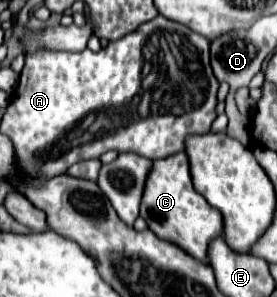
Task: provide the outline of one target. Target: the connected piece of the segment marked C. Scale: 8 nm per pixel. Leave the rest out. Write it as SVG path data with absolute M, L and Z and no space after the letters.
M186 153L168 155L164 159L152 161L152 169L148 173L142 203L140 203L140 217L146 219L148 227L160 237L178 247L182 247L188 255L198 261L206 261L208 243L222 235L222 215L218 209L210 207L202 195L198 195L192 187L188 157Z

